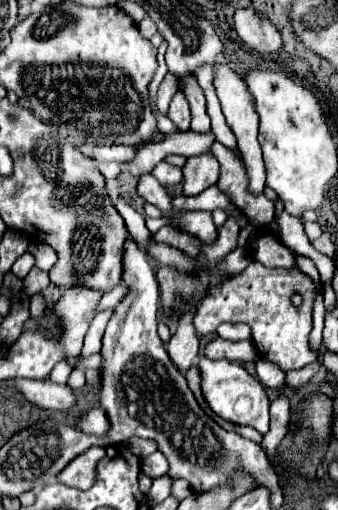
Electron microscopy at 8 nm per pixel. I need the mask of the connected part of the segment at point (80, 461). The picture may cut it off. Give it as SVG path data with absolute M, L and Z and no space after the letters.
M90 447L82 453L82 456L76 456L76 460L72 460L62 470L62 476L58 476L58 480L66 486L72 486L72 488L80 488L80 490L90 488L90 484L94 482L96 476L96 464L103 457L104 448Z

